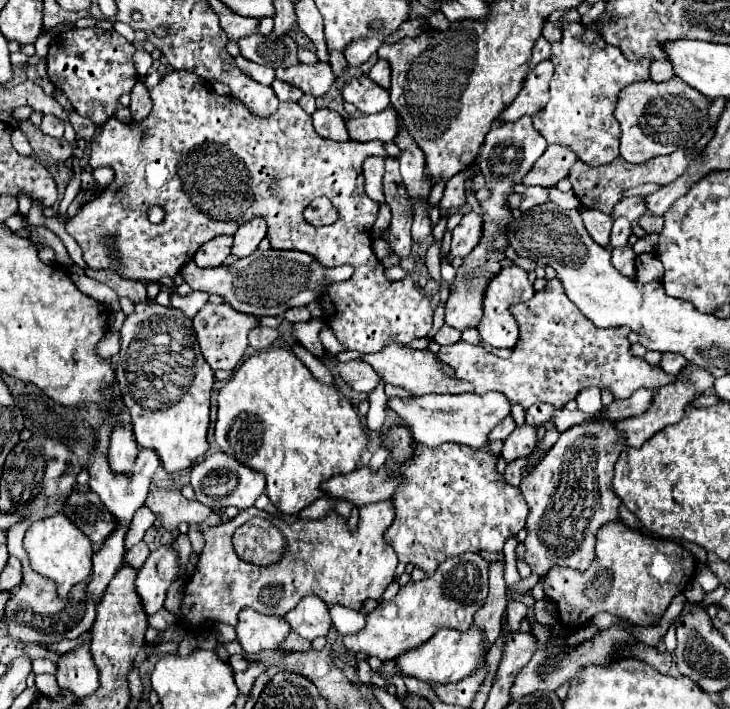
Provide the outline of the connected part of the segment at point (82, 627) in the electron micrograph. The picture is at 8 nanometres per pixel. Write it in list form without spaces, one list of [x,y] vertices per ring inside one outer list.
[[[28,518],[28,522],[20,522],[20,526],[12,526],[12,530],[8,530],[8,552],[22,560],[24,578],[22,578],[22,584],[16,588],[12,602],[8,602],[8,610],[4,616],[4,622],[8,624],[6,628],[8,628],[12,638],[24,640],[24,642],[36,642],[36,644],[46,642],[46,644],[50,644],[50,642],[58,642],[62,638],[76,640],[80,634],[84,634],[92,628],[92,622],[96,618],[96,602],[92,598],[88,598],[88,592],[86,592],[90,578],[86,578],[86,582],[76,584],[68,592],[68,598],[60,598],[56,592],[56,584],[44,576],[36,574],[28,566],[28,556],[24,554],[22,538],[24,538],[26,528],[32,524],[32,520],[34,518]]]

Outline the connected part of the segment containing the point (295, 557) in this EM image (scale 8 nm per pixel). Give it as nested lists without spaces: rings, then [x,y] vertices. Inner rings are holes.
[[[384,500],[360,508],[356,532],[352,532],[348,528],[348,520],[336,512],[328,512],[318,520],[296,518],[288,524],[286,520],[258,508],[248,508],[220,526],[204,528],[202,534],[206,538],[206,546],[194,574],[186,580],[180,612],[176,614],[178,624],[190,630],[210,630],[216,624],[236,626],[236,614],[242,608],[252,608],[270,616],[286,616],[308,594],[316,594],[326,606],[342,604],[352,610],[362,610],[366,600],[380,600],[386,586],[394,580],[398,558],[384,542],[384,532],[392,520],[392,500]],[[254,516],[270,520],[282,534],[286,534],[288,554],[284,554],[276,566],[258,568],[242,562],[232,548],[234,530]]]

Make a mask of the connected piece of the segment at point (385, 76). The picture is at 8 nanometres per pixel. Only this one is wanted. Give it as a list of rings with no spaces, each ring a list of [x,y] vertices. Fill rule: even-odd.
[[[380,58],[374,66],[372,66],[372,70],[368,72],[368,76],[374,80],[374,82],[378,82],[382,88],[390,88],[390,64],[388,64],[388,60],[384,60],[384,58]]]

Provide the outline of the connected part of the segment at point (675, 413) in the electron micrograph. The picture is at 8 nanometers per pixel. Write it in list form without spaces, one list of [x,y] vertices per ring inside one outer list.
[[[692,366],[692,370],[686,370],[684,374],[680,374],[680,380],[674,382],[672,386],[664,386],[660,390],[656,390],[654,400],[650,404],[650,408],[640,414],[640,416],[632,416],[632,418],[624,418],[620,422],[616,422],[616,430],[626,434],[626,446],[632,448],[640,448],[650,436],[654,436],[658,430],[666,428],[668,424],[676,424],[682,418],[682,410],[700,394],[704,394],[710,386],[712,386],[714,378],[712,374],[706,374],[706,370],[700,370],[696,366]]]

